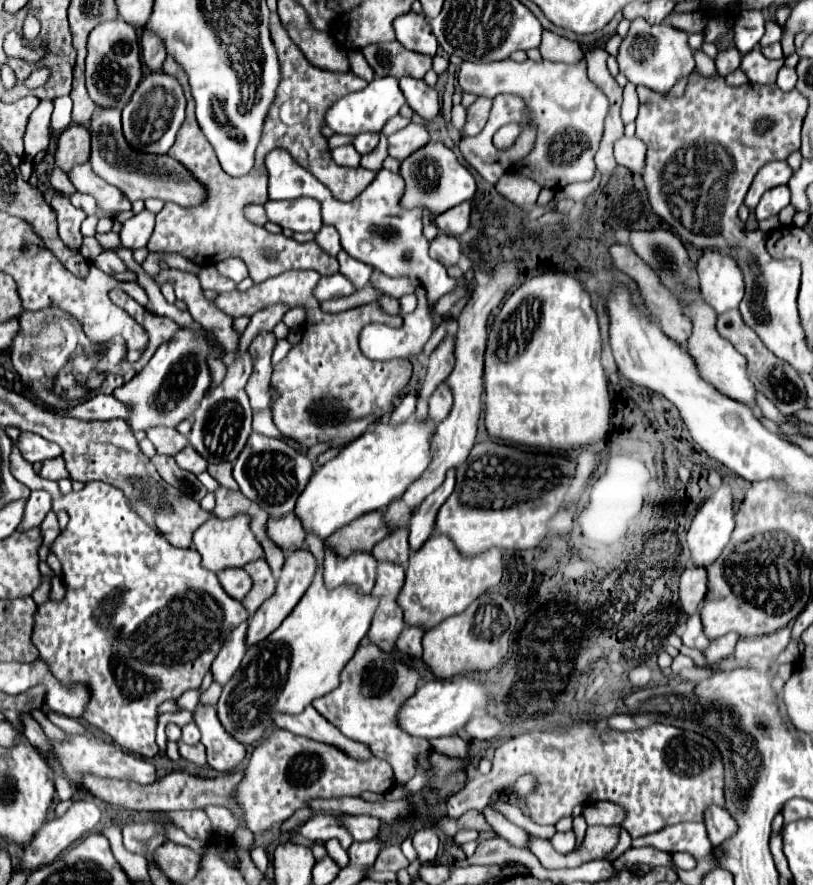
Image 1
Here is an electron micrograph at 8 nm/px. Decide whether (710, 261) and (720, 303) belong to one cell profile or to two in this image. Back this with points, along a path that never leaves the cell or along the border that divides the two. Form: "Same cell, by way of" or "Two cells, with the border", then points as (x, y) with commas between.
Same cell, by way of (708, 282)

